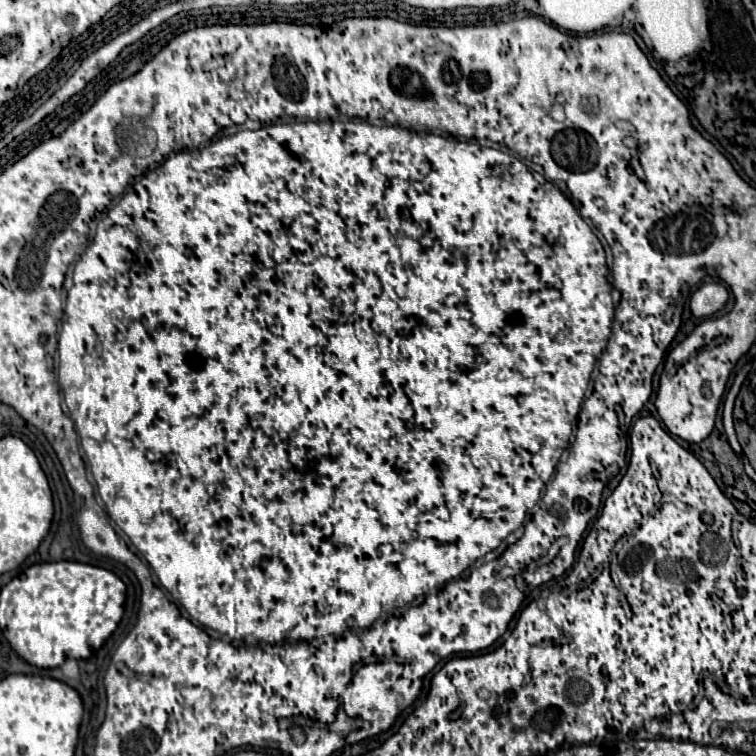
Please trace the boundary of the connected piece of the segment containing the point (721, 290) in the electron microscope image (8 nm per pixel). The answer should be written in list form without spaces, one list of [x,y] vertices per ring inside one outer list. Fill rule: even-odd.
[[[707,283],[707,285],[701,285],[693,293],[693,297],[689,301],[689,307],[691,307],[691,313],[695,317],[709,317],[709,315],[721,311],[725,307],[727,299],[729,299],[729,293],[723,285]]]

